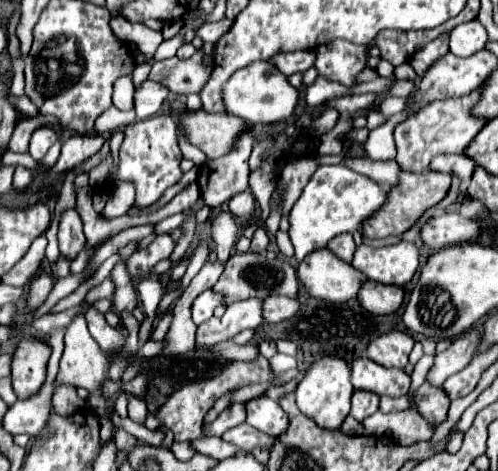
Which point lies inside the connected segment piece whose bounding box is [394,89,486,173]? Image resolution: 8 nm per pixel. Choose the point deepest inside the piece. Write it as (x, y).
(447, 127)

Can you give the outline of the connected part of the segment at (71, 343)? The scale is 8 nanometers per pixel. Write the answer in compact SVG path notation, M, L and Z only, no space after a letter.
M84 311L72 321L72 325L66 329L66 337L64 337L66 349L64 355L60 359L60 371L58 377L54 379L54 387L58 385L76 385L76 387L84 387L90 393L88 399L88 407L92 407L98 415L108 413L108 401L100 395L100 385L104 381L104 375L108 371L108 359L104 355L104 351L98 347L98 343L90 337L88 329L86 329L86 321L84 321Z

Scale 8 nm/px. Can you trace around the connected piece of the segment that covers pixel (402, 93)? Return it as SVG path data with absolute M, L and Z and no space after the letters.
M400 79L400 81L396 81L396 85L390 89L388 95L394 95L394 97L406 97L406 95L410 95L410 89L414 89L414 81Z

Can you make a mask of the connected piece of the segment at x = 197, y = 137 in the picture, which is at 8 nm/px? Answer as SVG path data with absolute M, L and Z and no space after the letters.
M182 113L180 127L184 129L190 143L206 153L208 159L222 157L234 149L238 137L252 125L236 115L206 115L202 113Z

